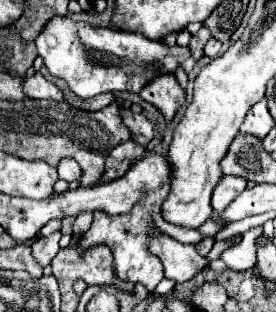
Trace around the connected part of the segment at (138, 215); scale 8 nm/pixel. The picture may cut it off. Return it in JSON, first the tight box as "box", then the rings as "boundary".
{"box":[79,186,169,292],"boundary":[[[161,186],[153,192],[149,192],[145,198],[141,198],[127,214],[119,214],[119,216],[111,216],[103,210],[95,210],[93,212],[93,224],[91,228],[83,234],[81,242],[79,242],[79,252],[85,252],[93,246],[107,246],[113,254],[113,270],[115,276],[119,280],[131,282],[131,284],[143,284],[149,292],[155,290],[155,286],[163,280],[163,266],[159,264],[159,260],[155,260],[155,256],[151,256],[151,252],[147,252],[147,228],[153,226],[153,218],[151,214],[159,212],[159,204],[163,202],[163,196],[167,196],[169,186]]]}

